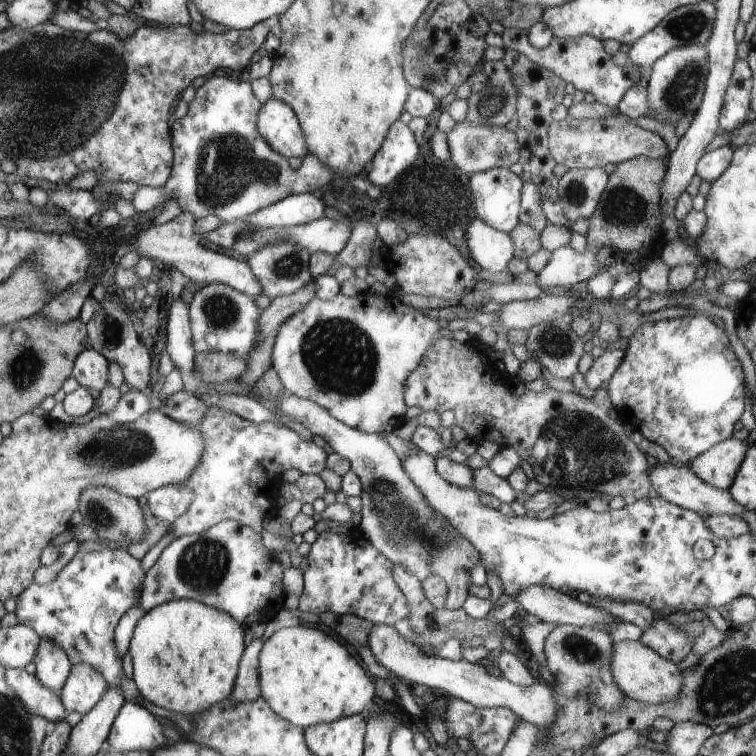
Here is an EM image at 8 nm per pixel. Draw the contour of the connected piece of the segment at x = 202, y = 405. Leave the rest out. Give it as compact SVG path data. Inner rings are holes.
M184 390L164 397L163 406L166 407L167 417L184 425L198 423L206 413L206 402L196 395Z

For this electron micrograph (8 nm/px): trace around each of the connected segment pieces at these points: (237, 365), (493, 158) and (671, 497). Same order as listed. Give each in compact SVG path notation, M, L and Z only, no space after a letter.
M221 351L198 353L195 364L204 380L211 383L240 379L249 366L244 357Z
M462 120L445 136L451 162L458 169L462 169L468 177L480 171L495 167L510 168L515 163L519 163L519 141L516 134L508 131L505 127L498 127L494 124L476 125L471 124L468 120Z
M675 462L654 463L649 480L654 488L653 494L670 501L671 504L700 513L704 518L722 514L742 517L746 511L738 501L734 500L728 489L716 489L714 486L708 485L702 478L696 476L688 465L676 466Z

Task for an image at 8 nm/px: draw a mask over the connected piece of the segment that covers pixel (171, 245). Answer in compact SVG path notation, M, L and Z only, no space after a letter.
M186 211L162 226L153 224L148 230L142 230L138 227L137 234L131 240L133 243L131 249L140 253L141 256L144 254L146 258L154 260L160 266L170 268L174 266L174 269L180 271L186 279L194 282L204 282L207 285L209 283L223 283L252 298L262 295L262 286L260 282L257 282L246 262L236 260L236 258L228 258L220 252L212 252L212 250L207 250L202 246L201 238L194 233L197 219L198 217Z

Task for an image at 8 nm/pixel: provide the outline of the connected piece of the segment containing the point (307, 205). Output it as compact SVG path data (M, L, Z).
M312 193L291 195L272 207L249 215L247 224L252 229L268 229L271 227L294 227L306 225L324 217L326 204Z

